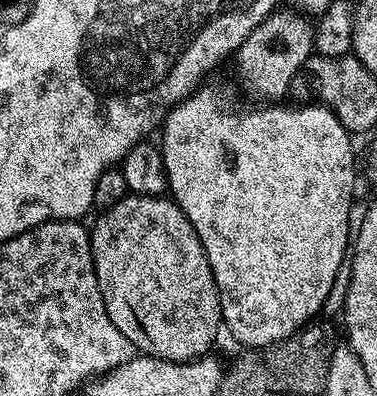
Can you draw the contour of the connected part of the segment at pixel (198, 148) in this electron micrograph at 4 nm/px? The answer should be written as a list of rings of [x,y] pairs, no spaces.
[[[199,88],[194,91],[187,98],[183,98],[182,101],[176,103],[171,108],[169,114],[166,115],[164,121],[161,123],[160,131],[162,130],[162,142],[160,141],[160,149],[162,152],[162,159],[164,160],[164,168],[166,169],[166,184],[168,187],[169,197],[175,204],[182,209],[188,216],[188,220],[192,224],[192,228],[196,228],[196,236],[200,240],[200,244],[204,248],[206,253],[206,259],[208,264],[212,268],[212,276],[214,277],[214,283],[218,289],[218,303],[222,309],[222,320],[224,323],[224,330],[231,334],[236,341],[239,342],[239,347],[242,348],[257,348],[259,346],[271,346],[274,342],[284,340],[288,336],[292,336],[298,331],[299,328],[305,326],[307,322],[317,319],[318,314],[322,310],[322,305],[330,298],[330,293],[334,290],[334,281],[338,278],[338,273],[342,270],[342,261],[347,261],[348,247],[352,242],[352,222],[350,226],[350,205],[354,202],[354,146],[352,141],[352,135],[350,131],[344,128],[344,124],[340,124],[340,120],[332,113],[327,106],[321,104],[290,104],[294,106],[282,106],[286,104],[262,104],[259,105],[259,110],[246,110],[243,114],[225,114],[224,111],[218,110],[218,102],[214,99],[214,94],[210,90],[205,88]]]

